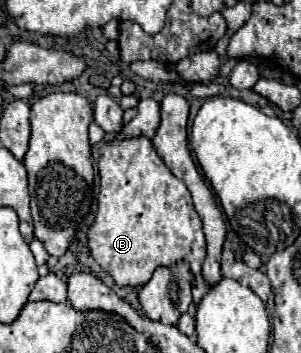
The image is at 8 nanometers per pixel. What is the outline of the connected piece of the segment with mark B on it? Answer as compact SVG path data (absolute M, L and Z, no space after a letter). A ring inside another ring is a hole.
M148 137L130 139L110 139L100 147L98 159L100 173L100 193L98 211L94 223L90 225L86 239L88 251L98 261L98 265L116 281L120 287L142 287L150 281L158 267L174 267L180 261L190 265L192 277L200 273L202 259L206 253L206 239L202 231L202 221L192 207L192 197L186 185L172 175L172 171L158 157L152 141Z

